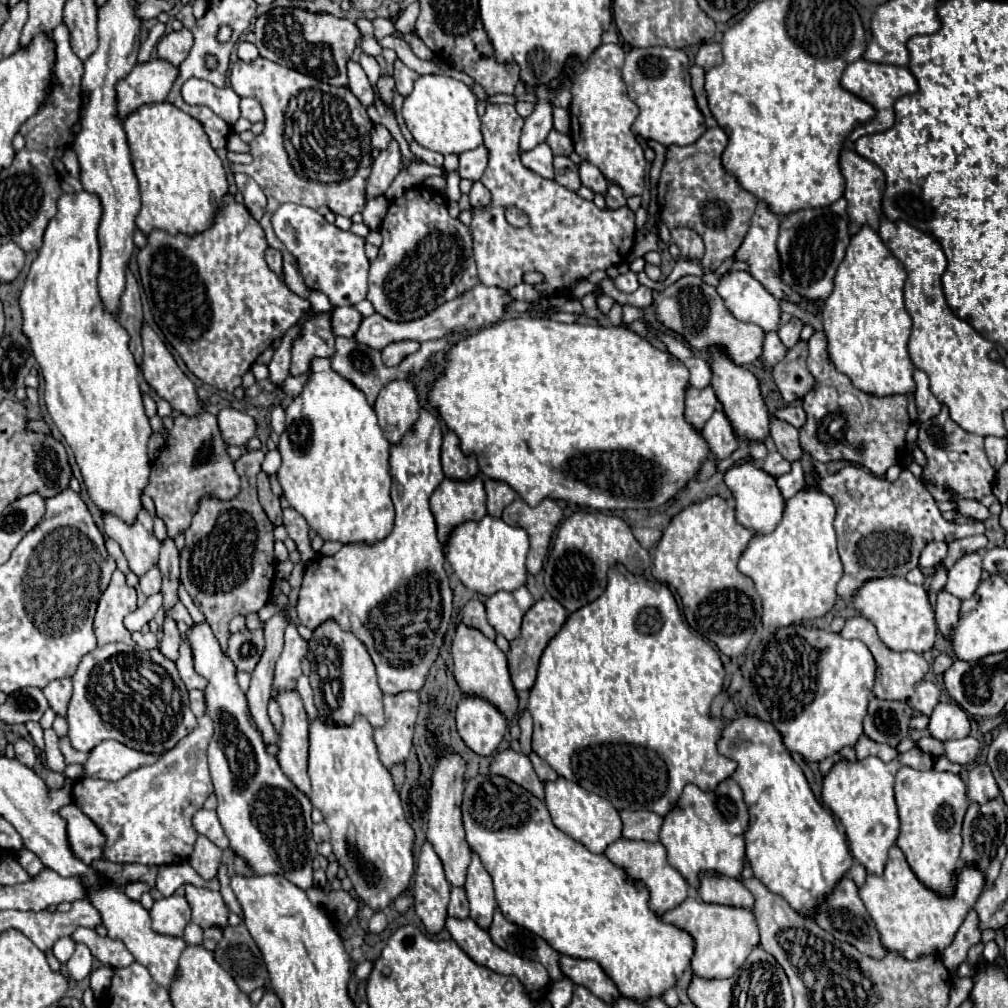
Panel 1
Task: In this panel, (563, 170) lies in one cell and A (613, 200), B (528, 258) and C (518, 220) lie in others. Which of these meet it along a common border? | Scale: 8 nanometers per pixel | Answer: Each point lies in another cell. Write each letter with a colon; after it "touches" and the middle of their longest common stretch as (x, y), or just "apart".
A: apart
B: touches (564, 186)
C: apart

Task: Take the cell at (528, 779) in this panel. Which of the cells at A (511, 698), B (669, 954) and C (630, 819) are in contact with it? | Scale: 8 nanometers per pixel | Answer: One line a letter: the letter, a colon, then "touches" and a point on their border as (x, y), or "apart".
A: apart
B: touches (519, 785)
C: apart

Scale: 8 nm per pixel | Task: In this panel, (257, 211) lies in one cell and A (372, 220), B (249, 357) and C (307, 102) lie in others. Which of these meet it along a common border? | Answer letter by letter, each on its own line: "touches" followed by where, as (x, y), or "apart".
A: apart
B: touches (249, 211)
C: touches (261, 190)

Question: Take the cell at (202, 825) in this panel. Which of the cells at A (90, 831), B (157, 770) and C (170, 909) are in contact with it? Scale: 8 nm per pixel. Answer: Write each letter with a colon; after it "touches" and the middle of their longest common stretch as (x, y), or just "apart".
A: apart
B: touches (192, 822)
C: apart

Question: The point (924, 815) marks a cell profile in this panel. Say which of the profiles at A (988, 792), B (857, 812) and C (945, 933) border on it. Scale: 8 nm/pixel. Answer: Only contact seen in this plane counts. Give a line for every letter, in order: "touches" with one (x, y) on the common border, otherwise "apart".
A: touches (965, 792)
B: touches (894, 794)
C: touches (921, 881)

